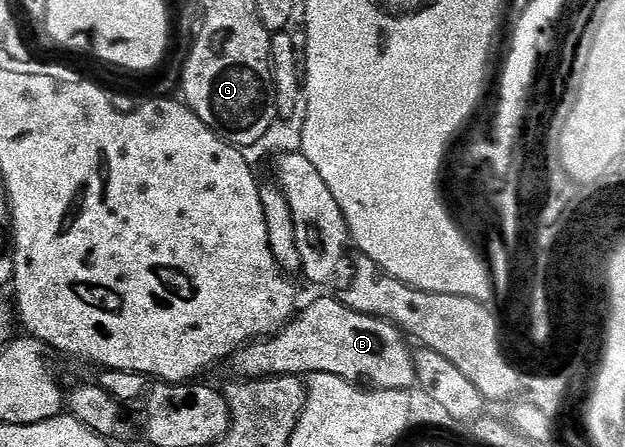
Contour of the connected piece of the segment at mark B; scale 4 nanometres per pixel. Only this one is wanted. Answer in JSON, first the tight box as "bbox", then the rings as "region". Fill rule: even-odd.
{"bbox":[234,298,416,392],"region":[[[316,298],[303,310],[304,307],[276,334],[253,340],[241,350],[237,350],[234,355],[237,370],[235,373],[245,378],[270,378],[273,374],[293,376],[333,374],[344,378],[347,382],[354,382],[374,390],[408,392],[416,386],[416,365],[412,359],[414,350],[409,339],[397,326],[393,326],[385,318],[354,312],[351,305],[344,303],[343,306],[336,298]]]}

